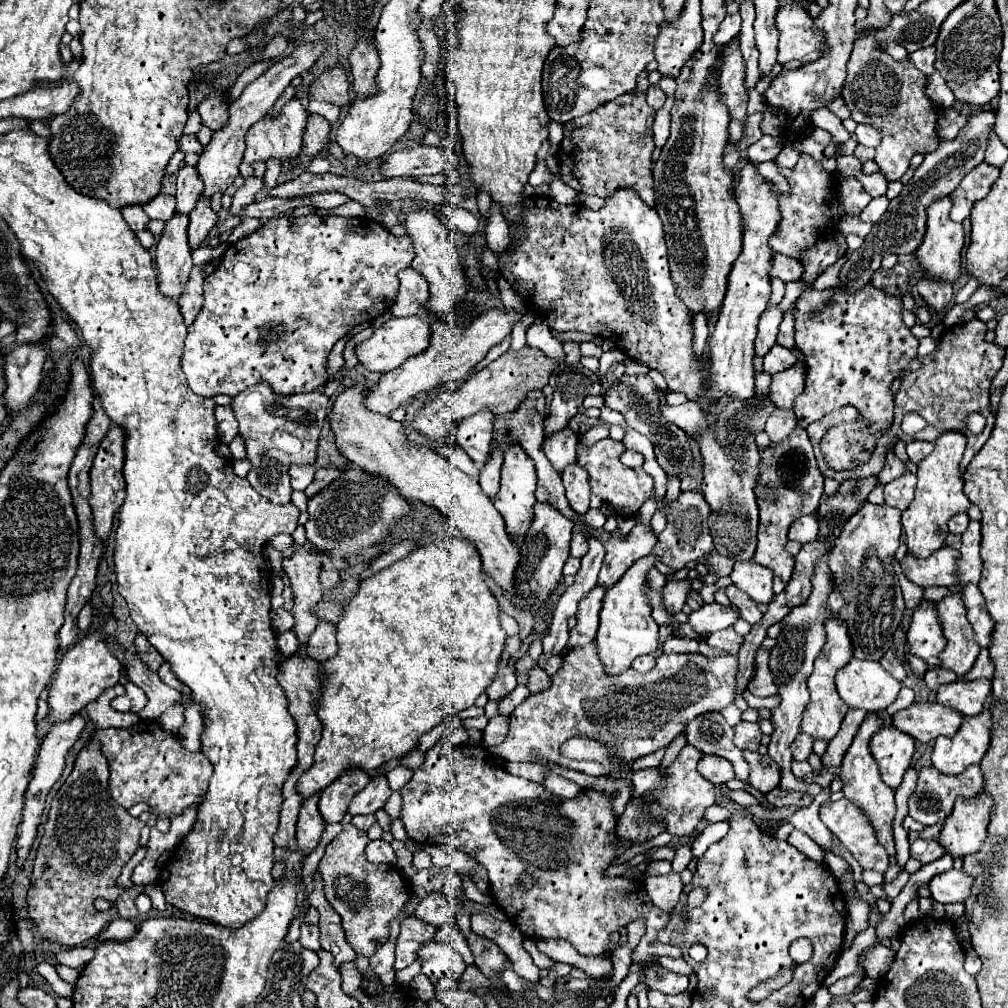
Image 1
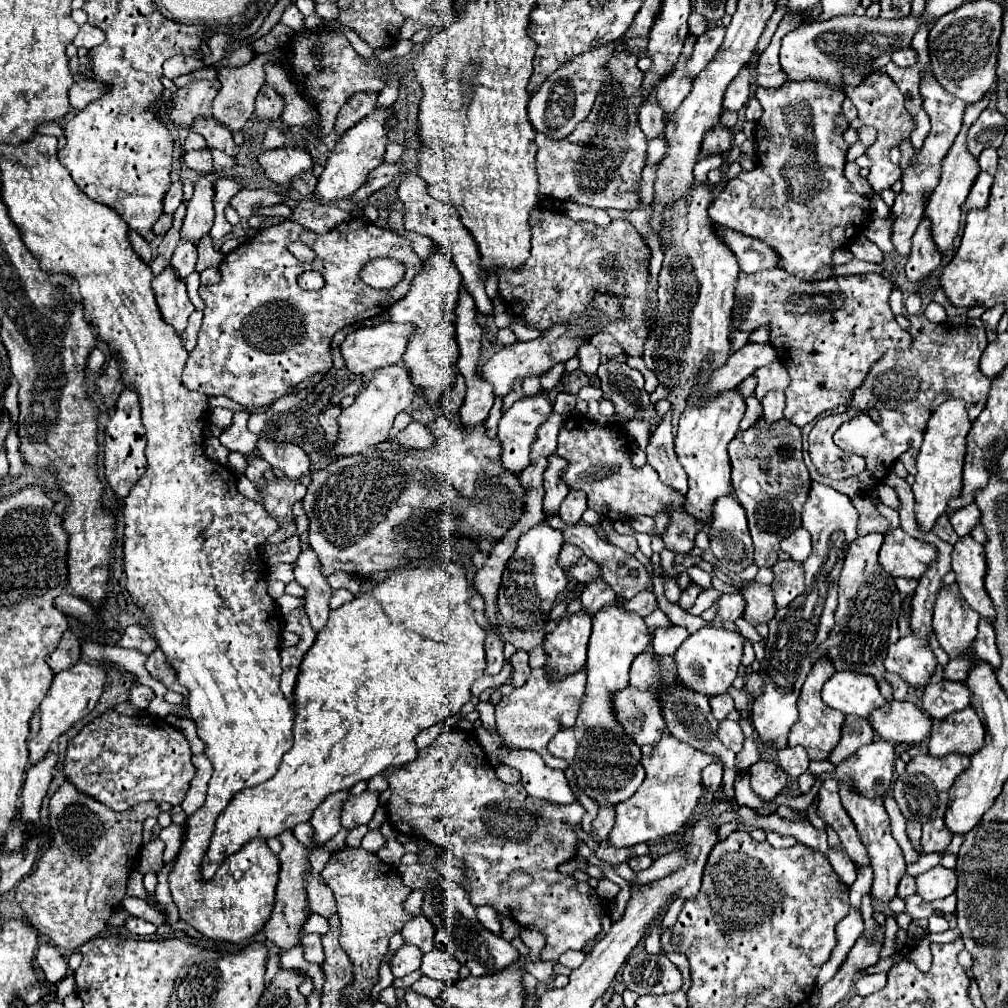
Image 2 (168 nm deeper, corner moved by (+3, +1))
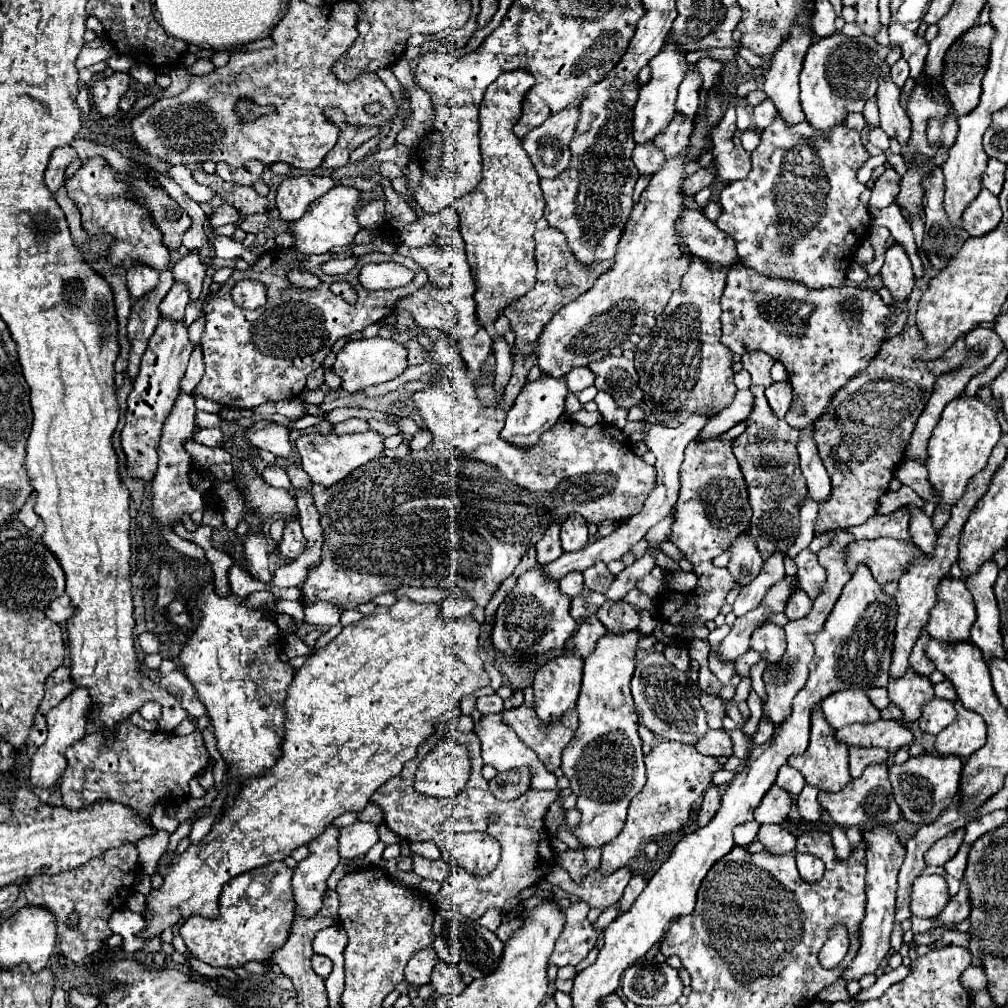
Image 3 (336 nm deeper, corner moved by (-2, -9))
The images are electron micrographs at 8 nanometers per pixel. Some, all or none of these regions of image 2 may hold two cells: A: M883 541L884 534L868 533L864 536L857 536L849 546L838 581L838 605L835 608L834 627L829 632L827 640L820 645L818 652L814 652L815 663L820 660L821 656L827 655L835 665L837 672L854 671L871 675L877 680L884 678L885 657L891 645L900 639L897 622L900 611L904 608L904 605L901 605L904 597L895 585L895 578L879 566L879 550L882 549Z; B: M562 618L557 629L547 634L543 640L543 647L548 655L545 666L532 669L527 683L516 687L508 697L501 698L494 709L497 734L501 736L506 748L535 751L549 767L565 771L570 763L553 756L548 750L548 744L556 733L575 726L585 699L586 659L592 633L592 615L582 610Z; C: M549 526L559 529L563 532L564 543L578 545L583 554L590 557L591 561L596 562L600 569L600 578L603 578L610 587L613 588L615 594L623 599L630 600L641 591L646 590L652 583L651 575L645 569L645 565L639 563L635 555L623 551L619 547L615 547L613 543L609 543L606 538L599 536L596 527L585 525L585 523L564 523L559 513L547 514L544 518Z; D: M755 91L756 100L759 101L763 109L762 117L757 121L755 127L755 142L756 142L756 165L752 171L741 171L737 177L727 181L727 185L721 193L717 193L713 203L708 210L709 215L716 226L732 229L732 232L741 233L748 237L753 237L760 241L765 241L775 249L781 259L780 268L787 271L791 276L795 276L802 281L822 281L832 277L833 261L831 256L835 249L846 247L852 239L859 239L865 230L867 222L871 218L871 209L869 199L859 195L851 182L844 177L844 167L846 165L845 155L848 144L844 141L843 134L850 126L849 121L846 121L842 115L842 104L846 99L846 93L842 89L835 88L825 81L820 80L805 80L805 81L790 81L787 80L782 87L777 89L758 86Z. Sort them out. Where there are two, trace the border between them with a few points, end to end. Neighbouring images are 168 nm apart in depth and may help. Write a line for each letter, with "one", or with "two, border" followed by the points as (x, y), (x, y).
A: one
B: two, border (585, 666), (560, 678), (554, 677), (544, 667)
C: one
D: one

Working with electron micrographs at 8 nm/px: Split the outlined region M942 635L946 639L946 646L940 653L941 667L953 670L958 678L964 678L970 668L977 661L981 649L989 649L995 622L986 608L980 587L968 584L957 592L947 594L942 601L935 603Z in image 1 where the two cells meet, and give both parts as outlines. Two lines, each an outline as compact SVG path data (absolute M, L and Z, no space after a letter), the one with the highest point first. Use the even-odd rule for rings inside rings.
M968 584L960 588L967 606L967 618L974 630L974 641L980 649L989 649L995 622L986 608L980 587Z
M960 589L935 603L946 646L940 653L941 667L964 678L977 661L980 646L974 641L974 630L967 618L967 606Z

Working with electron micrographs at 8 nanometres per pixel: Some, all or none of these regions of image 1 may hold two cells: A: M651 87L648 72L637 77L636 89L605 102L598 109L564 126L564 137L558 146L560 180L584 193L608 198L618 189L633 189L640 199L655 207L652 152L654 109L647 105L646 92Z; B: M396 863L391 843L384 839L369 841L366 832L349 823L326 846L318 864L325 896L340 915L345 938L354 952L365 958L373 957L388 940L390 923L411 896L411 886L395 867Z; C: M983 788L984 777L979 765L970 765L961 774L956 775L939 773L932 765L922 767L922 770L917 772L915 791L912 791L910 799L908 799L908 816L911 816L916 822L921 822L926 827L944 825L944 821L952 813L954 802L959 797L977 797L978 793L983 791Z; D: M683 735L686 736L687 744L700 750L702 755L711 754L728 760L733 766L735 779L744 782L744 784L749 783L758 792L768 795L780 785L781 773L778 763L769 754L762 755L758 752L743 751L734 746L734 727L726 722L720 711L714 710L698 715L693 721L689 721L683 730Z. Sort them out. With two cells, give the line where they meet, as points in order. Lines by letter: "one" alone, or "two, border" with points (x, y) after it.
A: one
B: two, border (369, 841), (365, 845), (364, 854), (370, 861), (394, 865)
C: one
D: two, border (743, 751), (743, 757), (748, 764), (749, 782)

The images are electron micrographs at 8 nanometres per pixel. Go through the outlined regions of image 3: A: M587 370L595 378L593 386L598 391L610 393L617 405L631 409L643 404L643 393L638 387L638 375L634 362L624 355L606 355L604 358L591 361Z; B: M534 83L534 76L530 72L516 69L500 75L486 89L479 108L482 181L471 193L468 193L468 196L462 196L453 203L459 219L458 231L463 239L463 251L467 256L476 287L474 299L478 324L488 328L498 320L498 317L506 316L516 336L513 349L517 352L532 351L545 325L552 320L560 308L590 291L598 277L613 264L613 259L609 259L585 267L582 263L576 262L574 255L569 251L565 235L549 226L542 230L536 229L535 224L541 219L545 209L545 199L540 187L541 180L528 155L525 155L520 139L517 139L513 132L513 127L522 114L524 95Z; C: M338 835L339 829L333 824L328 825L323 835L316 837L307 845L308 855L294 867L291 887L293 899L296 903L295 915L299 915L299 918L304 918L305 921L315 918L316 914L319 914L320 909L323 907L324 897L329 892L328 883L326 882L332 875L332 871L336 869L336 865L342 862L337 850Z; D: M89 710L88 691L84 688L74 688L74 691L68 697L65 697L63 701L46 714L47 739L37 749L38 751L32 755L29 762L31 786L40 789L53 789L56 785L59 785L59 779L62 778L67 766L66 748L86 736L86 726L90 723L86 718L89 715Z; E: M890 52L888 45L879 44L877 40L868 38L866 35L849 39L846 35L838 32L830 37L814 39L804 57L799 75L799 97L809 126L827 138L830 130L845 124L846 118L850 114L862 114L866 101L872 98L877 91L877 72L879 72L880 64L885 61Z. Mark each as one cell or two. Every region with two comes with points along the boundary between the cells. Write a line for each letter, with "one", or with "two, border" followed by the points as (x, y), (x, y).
A: one
B: two, border (537, 230), (533, 233), (536, 266), (533, 287), (509, 304), (502, 311), (502, 314)
C: one
D: one
E: one

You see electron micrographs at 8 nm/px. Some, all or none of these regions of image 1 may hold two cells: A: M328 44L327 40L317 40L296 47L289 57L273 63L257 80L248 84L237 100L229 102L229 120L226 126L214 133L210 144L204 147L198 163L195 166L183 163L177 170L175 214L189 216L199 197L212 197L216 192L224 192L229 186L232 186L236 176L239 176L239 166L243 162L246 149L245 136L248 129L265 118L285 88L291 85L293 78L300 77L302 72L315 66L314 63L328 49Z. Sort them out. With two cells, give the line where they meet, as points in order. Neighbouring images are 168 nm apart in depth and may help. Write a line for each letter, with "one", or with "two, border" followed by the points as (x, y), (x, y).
A: two, border (195, 165), (197, 175), (202, 182), (200, 190), (202, 195)

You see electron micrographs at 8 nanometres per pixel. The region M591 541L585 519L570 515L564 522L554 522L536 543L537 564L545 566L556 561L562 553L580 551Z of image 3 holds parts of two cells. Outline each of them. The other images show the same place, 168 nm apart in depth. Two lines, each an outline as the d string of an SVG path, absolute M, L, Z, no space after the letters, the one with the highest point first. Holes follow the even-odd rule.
M580 514L570 515L561 522L560 541L564 552L580 551L591 539L585 519Z
M554 522L545 531L540 542L536 543L535 553L537 556L537 564L545 566L551 561L556 561L562 553L565 553L560 541L561 522Z

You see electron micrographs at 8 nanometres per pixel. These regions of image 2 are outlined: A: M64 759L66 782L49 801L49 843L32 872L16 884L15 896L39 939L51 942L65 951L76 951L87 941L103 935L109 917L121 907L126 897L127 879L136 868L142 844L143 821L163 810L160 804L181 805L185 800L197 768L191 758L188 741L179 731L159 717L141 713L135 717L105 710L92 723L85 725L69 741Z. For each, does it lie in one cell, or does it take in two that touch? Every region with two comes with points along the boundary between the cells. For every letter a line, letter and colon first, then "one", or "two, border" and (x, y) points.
A: two, border (66, 780), (115, 810), (124, 810), (147, 800), (159, 804)

